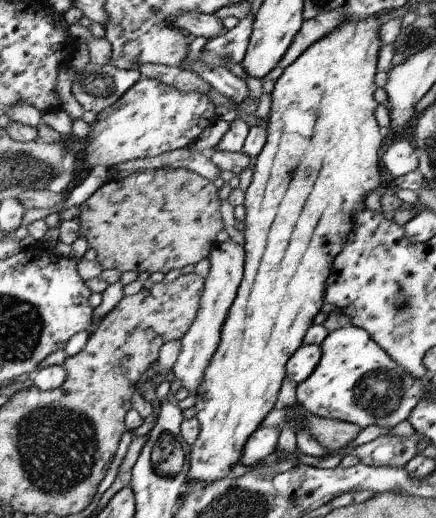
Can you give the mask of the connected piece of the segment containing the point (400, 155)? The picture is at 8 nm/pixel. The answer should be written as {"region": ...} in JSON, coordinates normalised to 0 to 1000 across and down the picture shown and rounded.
{"region":[[[920,261],[885,276],[872,299],[881,322],[904,344],[931,338],[956,326],[961,303],[945,278],[945,266],[920,268]]]}

